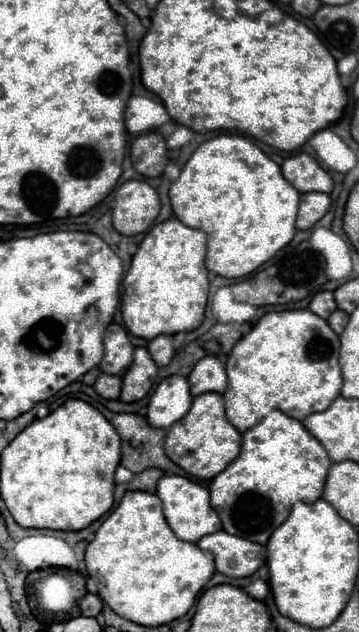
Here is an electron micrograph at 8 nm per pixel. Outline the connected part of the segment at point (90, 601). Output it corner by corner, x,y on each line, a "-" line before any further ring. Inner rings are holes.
85,594
79,602
79,608
81,608
81,614
87,614
87,616
97,616
103,608
103,602
97,594

